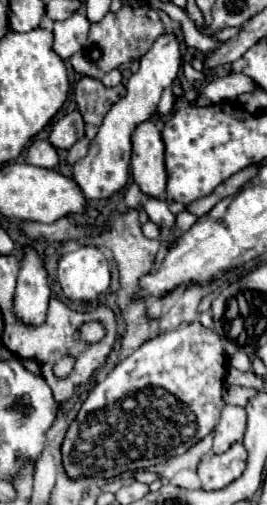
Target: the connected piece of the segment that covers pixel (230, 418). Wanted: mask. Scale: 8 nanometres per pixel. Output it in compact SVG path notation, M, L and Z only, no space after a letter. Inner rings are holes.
M226 404L222 410L222 418L214 430L214 452L226 452L234 442L242 440L246 432L246 410L242 406Z

